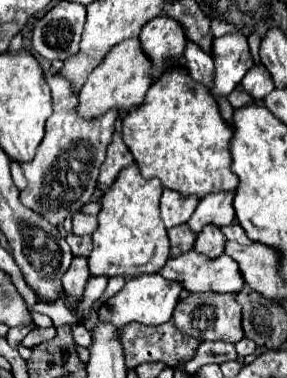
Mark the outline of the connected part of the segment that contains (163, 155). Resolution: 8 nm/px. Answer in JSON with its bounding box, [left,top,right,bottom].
[123,71,239,199]

